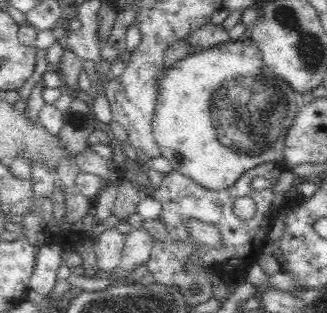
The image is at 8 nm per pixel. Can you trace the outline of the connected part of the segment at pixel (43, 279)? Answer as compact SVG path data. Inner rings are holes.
M57 241L44 243L35 251L35 267L31 273L29 288L49 297L55 285L55 275L61 265L63 247Z

